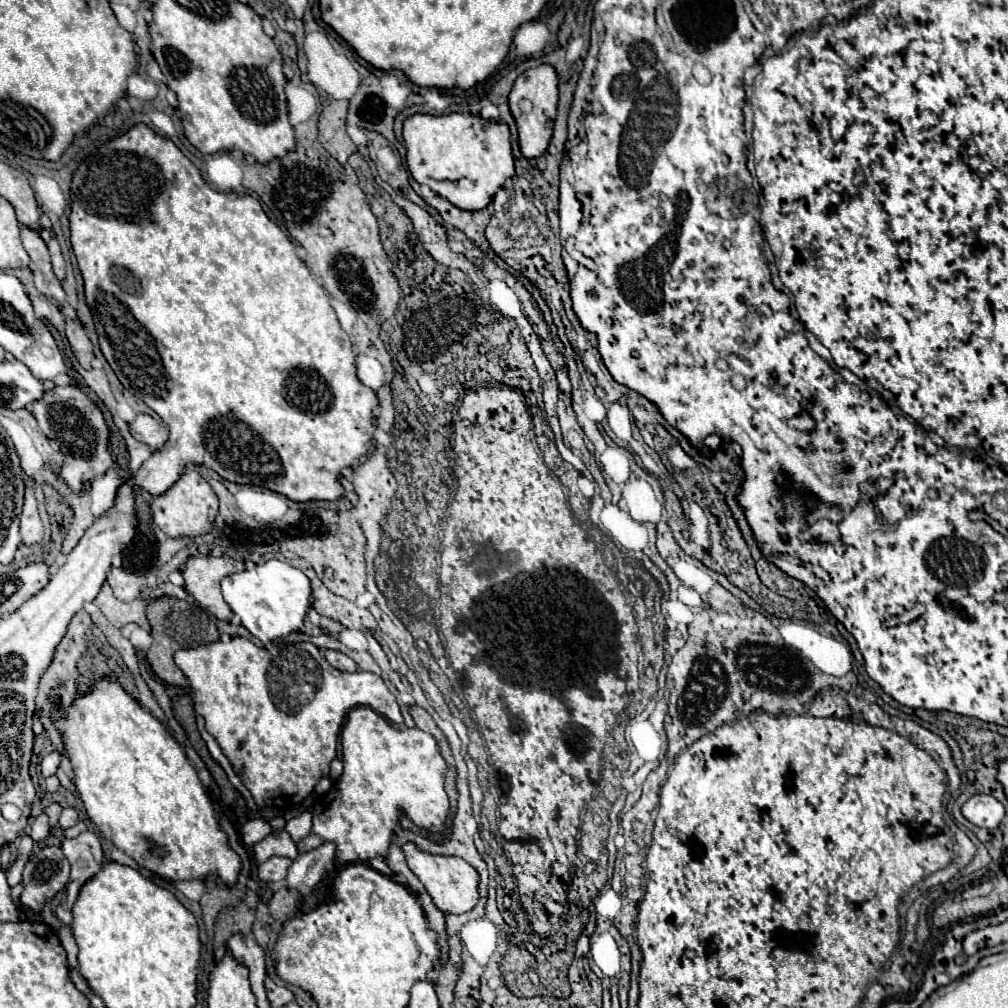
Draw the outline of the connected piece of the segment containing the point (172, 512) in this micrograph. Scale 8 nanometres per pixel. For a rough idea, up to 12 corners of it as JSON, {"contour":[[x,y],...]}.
{"contour":[[194,467],[152,497],[168,537],[212,531],[218,497]]}

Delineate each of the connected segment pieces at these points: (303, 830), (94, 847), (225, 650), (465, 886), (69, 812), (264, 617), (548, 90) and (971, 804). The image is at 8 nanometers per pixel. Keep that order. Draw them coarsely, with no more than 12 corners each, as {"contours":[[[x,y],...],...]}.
{"contours":[[[310,811],[286,821],[286,831],[298,843],[312,829]],[[90,831],[64,839],[70,881],[56,917],[70,925],[82,885],[102,869],[100,839]],[[312,643],[176,651],[260,807],[302,801],[342,721],[402,723],[382,677]],[[404,845],[408,867],[444,913],[478,903],[480,877],[460,857]],[[66,807],[60,815],[60,827],[68,829],[78,823],[78,813]],[[278,559],[228,575],[222,595],[262,643],[302,629],[310,579]],[[538,65],[516,79],[510,111],[526,159],[546,151],[558,75]],[[972,795],[962,815],[994,829],[1004,817],[1004,805],[992,795]]]}

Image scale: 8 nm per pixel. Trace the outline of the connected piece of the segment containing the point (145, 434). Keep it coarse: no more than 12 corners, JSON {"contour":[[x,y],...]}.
{"contour":[[140,413],[130,423],[134,439],[162,449],[168,429]]}

